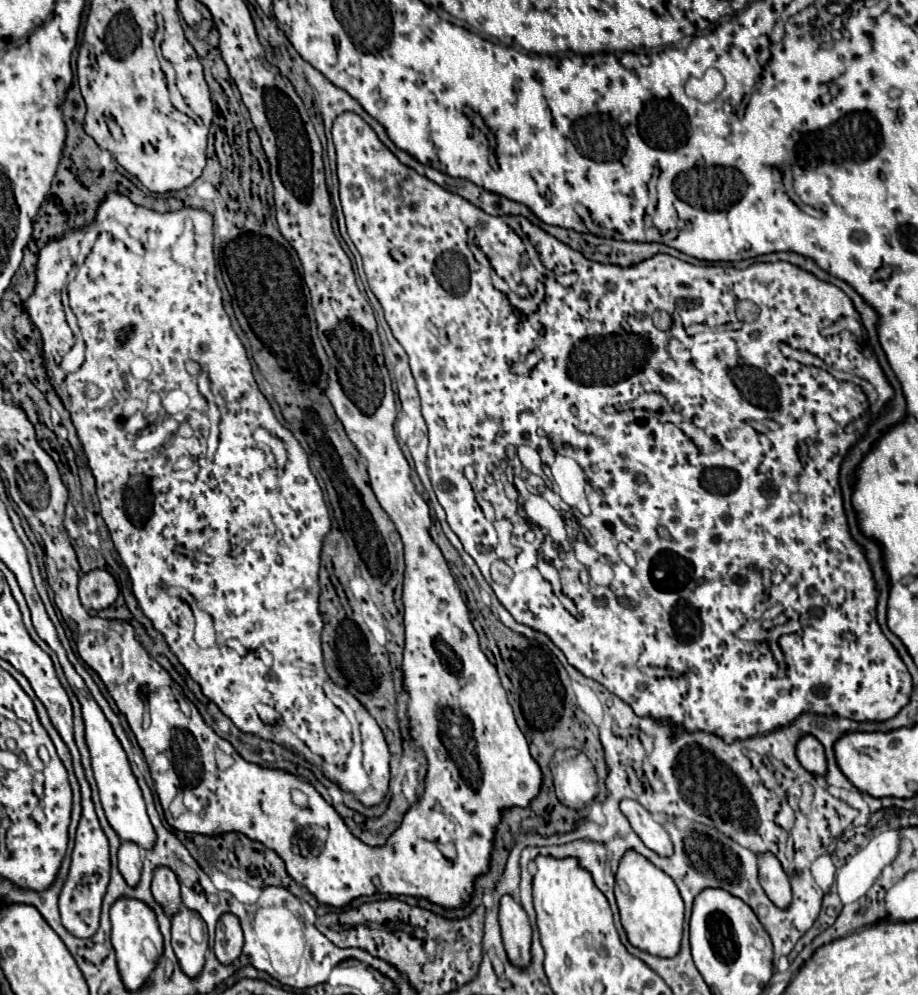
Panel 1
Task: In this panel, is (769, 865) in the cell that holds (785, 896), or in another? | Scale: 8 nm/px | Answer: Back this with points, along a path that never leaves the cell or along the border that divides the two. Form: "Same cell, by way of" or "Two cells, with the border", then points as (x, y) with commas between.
Same cell, by way of (782, 881)

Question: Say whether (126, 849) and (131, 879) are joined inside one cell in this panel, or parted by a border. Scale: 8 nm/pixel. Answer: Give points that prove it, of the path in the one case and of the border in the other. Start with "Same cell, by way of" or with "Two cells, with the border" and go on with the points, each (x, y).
Same cell, by way of (130, 864)

